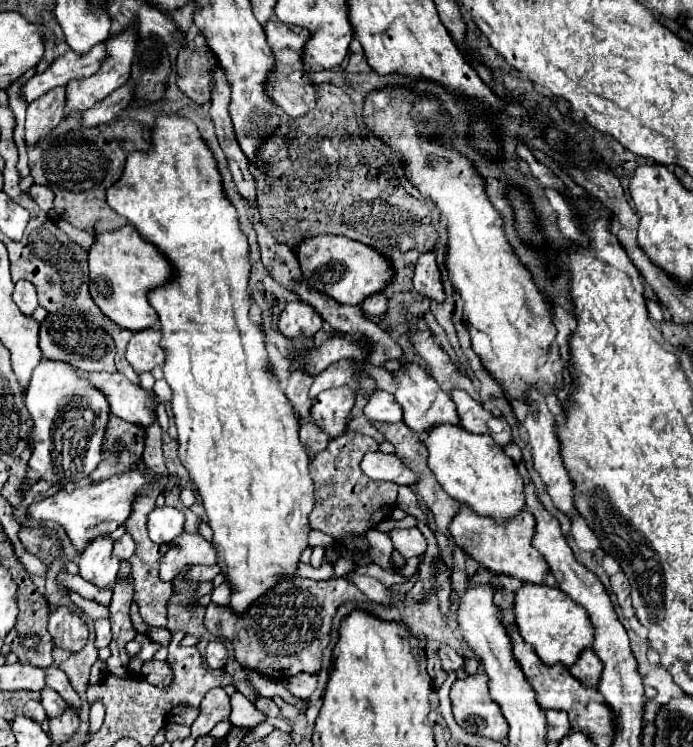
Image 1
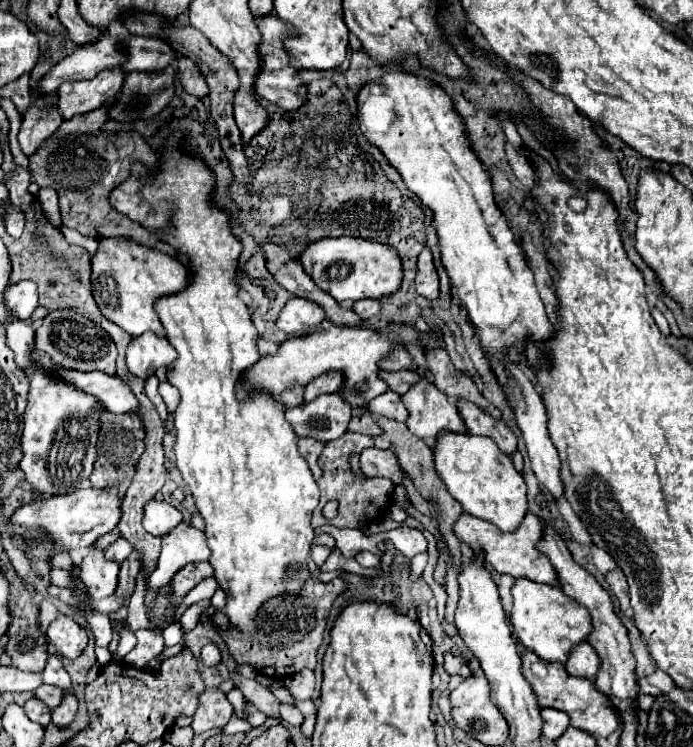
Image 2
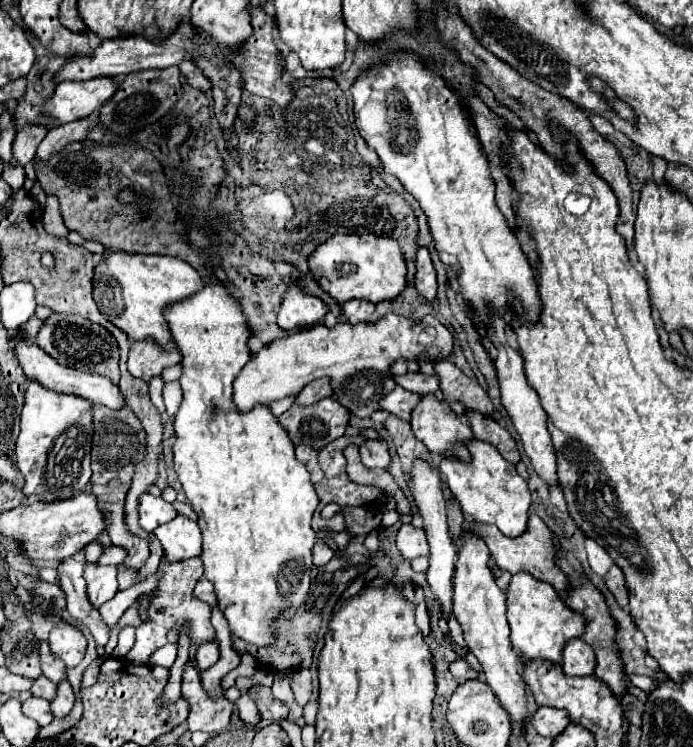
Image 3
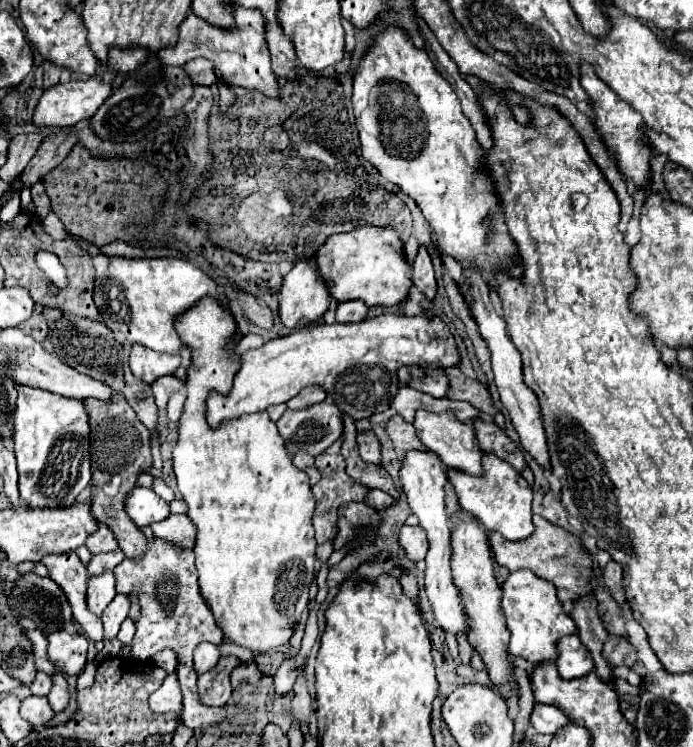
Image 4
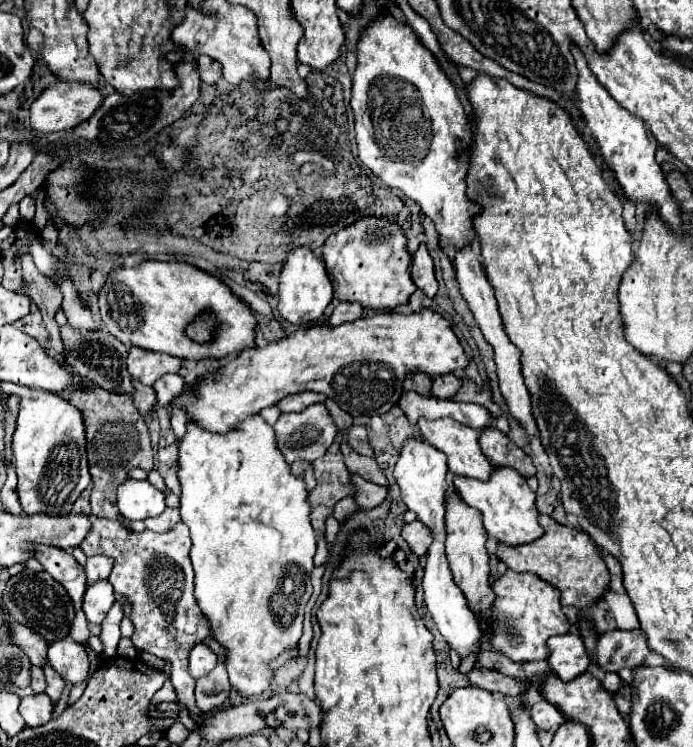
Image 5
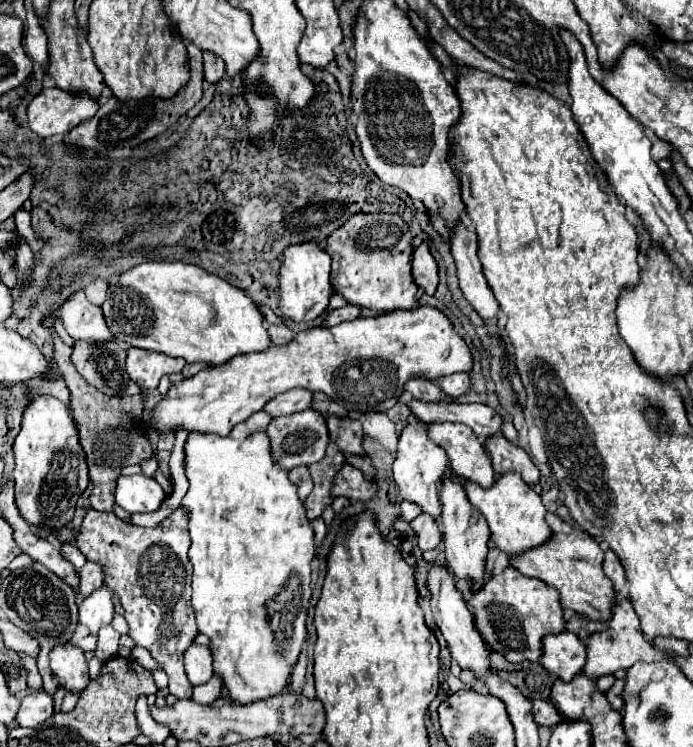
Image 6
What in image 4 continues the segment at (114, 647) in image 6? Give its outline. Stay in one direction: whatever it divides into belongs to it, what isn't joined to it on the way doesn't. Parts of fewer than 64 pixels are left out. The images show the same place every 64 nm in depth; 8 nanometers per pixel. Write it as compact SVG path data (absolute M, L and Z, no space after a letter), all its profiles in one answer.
M116 594L114 600L106 606L104 614L102 614L102 622L104 622L104 636L106 640L116 638L120 624L126 620L128 610L130 610L130 600L132 594Z

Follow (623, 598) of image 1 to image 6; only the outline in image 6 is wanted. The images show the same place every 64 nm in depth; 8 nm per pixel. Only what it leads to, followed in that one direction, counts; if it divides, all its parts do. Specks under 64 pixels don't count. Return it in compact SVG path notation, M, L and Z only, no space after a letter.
M608 550L606 556L604 556L604 572L606 572L606 576L612 580L614 590L620 592L620 590L624 588L624 584L626 584L626 578L624 578L624 568L622 568L622 564L620 564L618 556L616 556L612 550Z

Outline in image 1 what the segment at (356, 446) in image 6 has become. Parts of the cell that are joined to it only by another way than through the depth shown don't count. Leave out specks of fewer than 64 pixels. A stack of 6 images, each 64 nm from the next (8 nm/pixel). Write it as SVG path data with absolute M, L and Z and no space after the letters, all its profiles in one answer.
M368 452L362 460L362 472L372 480L388 480L398 486L410 486L414 488L418 484L418 476L408 470L402 460L396 454L384 454L384 452Z

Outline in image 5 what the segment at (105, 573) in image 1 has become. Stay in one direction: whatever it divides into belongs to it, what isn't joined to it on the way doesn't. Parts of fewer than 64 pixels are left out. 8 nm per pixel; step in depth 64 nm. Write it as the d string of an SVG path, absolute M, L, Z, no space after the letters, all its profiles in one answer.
M108 578L90 584L86 590L86 596L84 596L84 604L82 604L86 620L94 622L94 624L102 624L106 612L114 604L114 600L116 600L114 590L112 590Z

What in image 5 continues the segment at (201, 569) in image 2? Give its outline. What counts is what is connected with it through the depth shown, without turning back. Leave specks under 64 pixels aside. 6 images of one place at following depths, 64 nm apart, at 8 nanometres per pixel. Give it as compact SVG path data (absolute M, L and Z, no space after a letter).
M90 514L92 530L86 540L80 544L86 556L104 554L114 560L114 568L110 574L110 582L114 592L132 604L130 620L134 622L132 644L136 650L150 652L162 660L170 660L174 664L174 672L170 678L174 680L174 688L178 700L192 716L202 716L202 710L194 704L194 684L188 672L188 654L192 646L198 642L212 638L210 626L206 626L206 618L202 618L202 610L198 610L198 602L194 598L194 570L190 564L190 532L184 522L176 524L170 532L132 532L120 526L114 520L98 518Z

